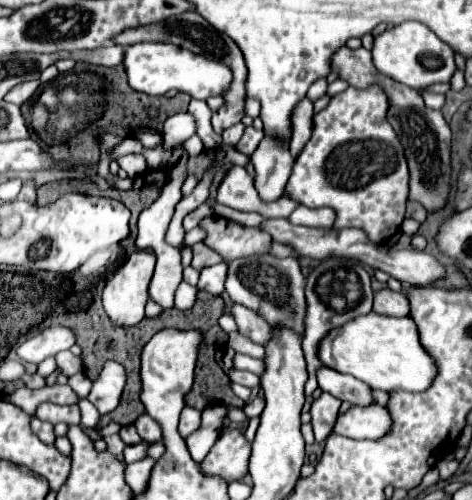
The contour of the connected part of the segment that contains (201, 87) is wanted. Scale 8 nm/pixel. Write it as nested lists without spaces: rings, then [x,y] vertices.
[[[141,42],[135,46],[127,46],[125,70],[129,76],[129,86],[149,96],[163,96],[169,90],[177,90],[189,94],[195,100],[207,100],[211,96],[223,96],[223,92],[227,92],[233,82],[233,72],[223,62],[209,60],[175,44],[159,42]]]

